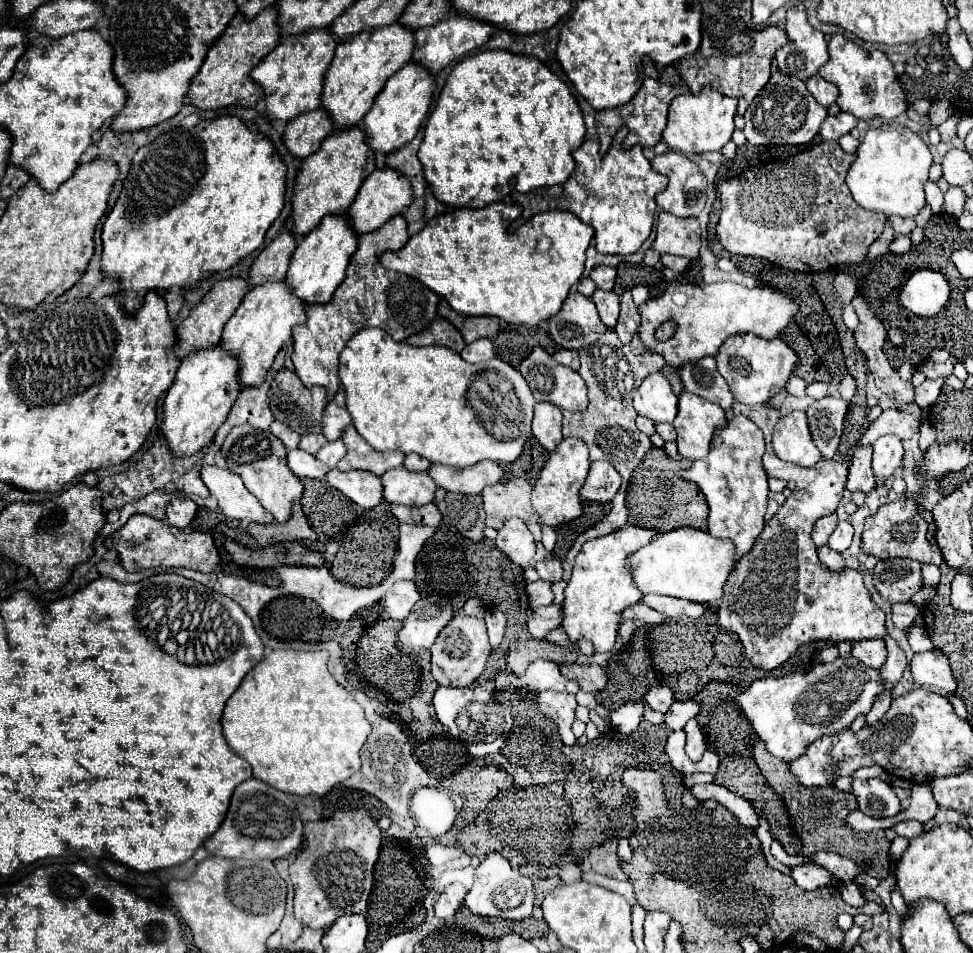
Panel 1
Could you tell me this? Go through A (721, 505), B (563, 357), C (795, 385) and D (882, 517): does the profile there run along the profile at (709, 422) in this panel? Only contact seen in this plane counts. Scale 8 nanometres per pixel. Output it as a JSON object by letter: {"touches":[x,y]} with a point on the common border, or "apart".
{"A":{"touches":[710,443]},"B":"apart","C":"apart","D":"apart"}

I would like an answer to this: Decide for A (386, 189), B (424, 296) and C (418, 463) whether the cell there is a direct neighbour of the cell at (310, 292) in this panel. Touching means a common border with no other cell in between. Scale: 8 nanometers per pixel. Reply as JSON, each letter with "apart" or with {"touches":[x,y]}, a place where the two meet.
{"A":{"touches":[351,225]},"B":{"touches":[341,281]},"C":"apart"}

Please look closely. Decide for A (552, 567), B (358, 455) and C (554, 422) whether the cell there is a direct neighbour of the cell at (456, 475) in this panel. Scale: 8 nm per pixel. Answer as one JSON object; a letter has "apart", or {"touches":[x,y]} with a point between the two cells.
{"A":"apart","B":"apart","C":"apart"}

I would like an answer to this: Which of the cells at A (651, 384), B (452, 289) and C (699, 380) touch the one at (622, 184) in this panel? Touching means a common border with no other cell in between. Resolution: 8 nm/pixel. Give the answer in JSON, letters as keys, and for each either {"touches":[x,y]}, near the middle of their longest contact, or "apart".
{"A":"apart","B":{"touches":[568,211]},"C":"apart"}

